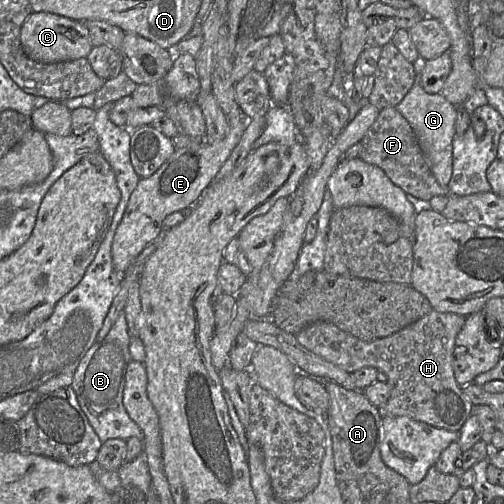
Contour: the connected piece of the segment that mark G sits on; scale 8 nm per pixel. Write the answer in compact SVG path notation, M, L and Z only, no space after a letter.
M419 56L413 64L416 70L414 84L403 100L396 106L398 112L413 129L424 158L438 183L447 187L453 173L453 139L455 137L456 107L441 94L428 94L421 86L421 72L426 60Z

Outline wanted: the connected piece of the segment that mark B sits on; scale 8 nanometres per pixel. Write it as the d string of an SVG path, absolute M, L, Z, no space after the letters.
M122 312L107 336L96 341L80 361L71 384L79 405L102 444L108 439L144 439L140 427L129 417L123 405L123 391L128 364L132 360L129 344L131 335L125 313Z

